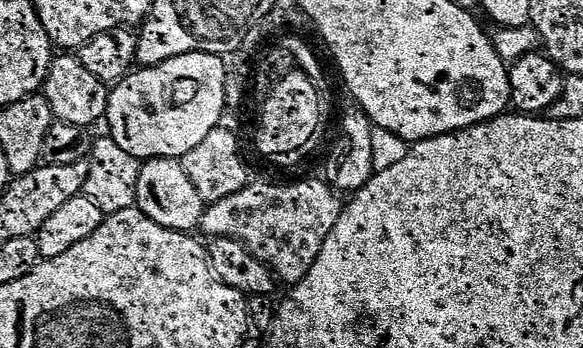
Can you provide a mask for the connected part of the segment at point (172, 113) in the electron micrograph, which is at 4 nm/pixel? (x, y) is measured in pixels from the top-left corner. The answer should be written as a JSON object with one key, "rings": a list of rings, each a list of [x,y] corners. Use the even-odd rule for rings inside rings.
{"rings":[[[201,51],[179,55],[162,65],[140,67],[111,88],[106,116],[107,134],[131,155],[183,160],[184,155],[194,149],[194,145],[199,145],[205,139],[206,133],[221,126],[223,119],[220,118],[226,115],[225,85],[226,73],[221,56]]]}

